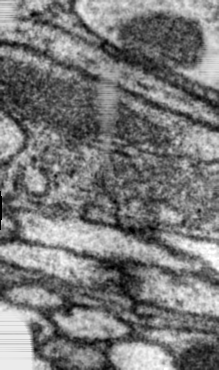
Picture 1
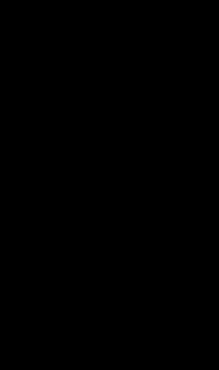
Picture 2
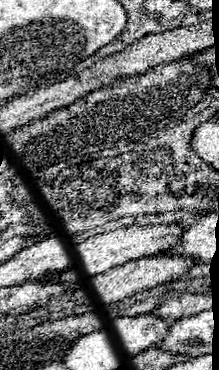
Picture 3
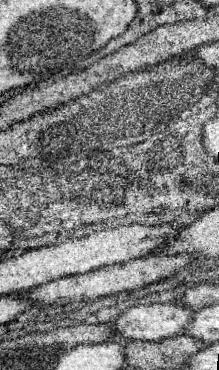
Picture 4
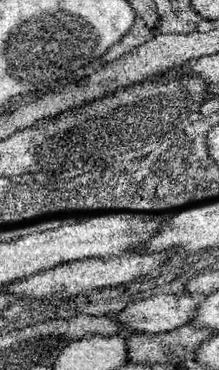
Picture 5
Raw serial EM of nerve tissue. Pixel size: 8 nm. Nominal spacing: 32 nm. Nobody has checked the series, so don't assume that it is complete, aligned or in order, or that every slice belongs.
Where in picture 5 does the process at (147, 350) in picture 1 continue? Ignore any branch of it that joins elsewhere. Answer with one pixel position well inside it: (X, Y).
(86, 360)

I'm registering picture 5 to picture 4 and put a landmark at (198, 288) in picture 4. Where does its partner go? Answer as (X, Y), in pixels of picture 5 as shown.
(195, 276)

